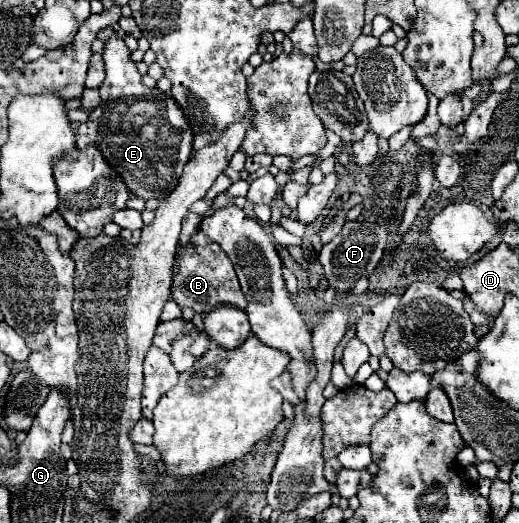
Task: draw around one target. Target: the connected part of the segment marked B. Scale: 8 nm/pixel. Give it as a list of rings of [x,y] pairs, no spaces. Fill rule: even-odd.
[[[192,233],[188,243],[178,243],[178,257],[180,267],[172,277],[172,299],[178,303],[180,309],[192,309],[198,315],[206,315],[218,305],[232,305],[236,309],[246,309],[244,293],[240,289],[240,283],[236,281],[236,273],[232,269],[232,263],[228,263],[228,257],[220,253],[220,245],[208,243],[206,235]]]

